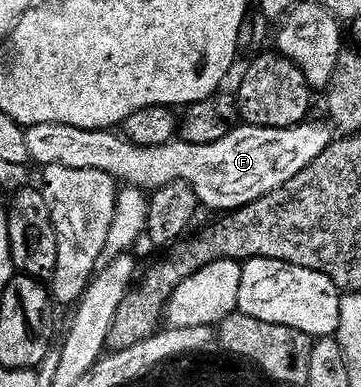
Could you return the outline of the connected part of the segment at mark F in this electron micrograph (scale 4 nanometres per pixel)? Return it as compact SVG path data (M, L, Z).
M306 122L297 124L294 128L256 128L245 124L231 130L227 138L219 138L219 142L210 144L174 142L154 148L135 146L113 130L96 132L62 124L31 124L24 129L24 133L27 149L30 150L30 161L34 165L37 163L42 169L47 166L71 166L71 170L103 170L114 180L142 190L156 190L176 180L187 182L191 190L195 190L198 205L202 209L210 208L211 211L217 212L216 214L234 212L236 208L242 208L271 194L271 190L279 190L279 186L291 182L295 174L299 174L307 165L315 162L315 158L319 158L319 154L323 154L323 150L327 150L327 146L335 139L334 129L325 122L324 124Z

